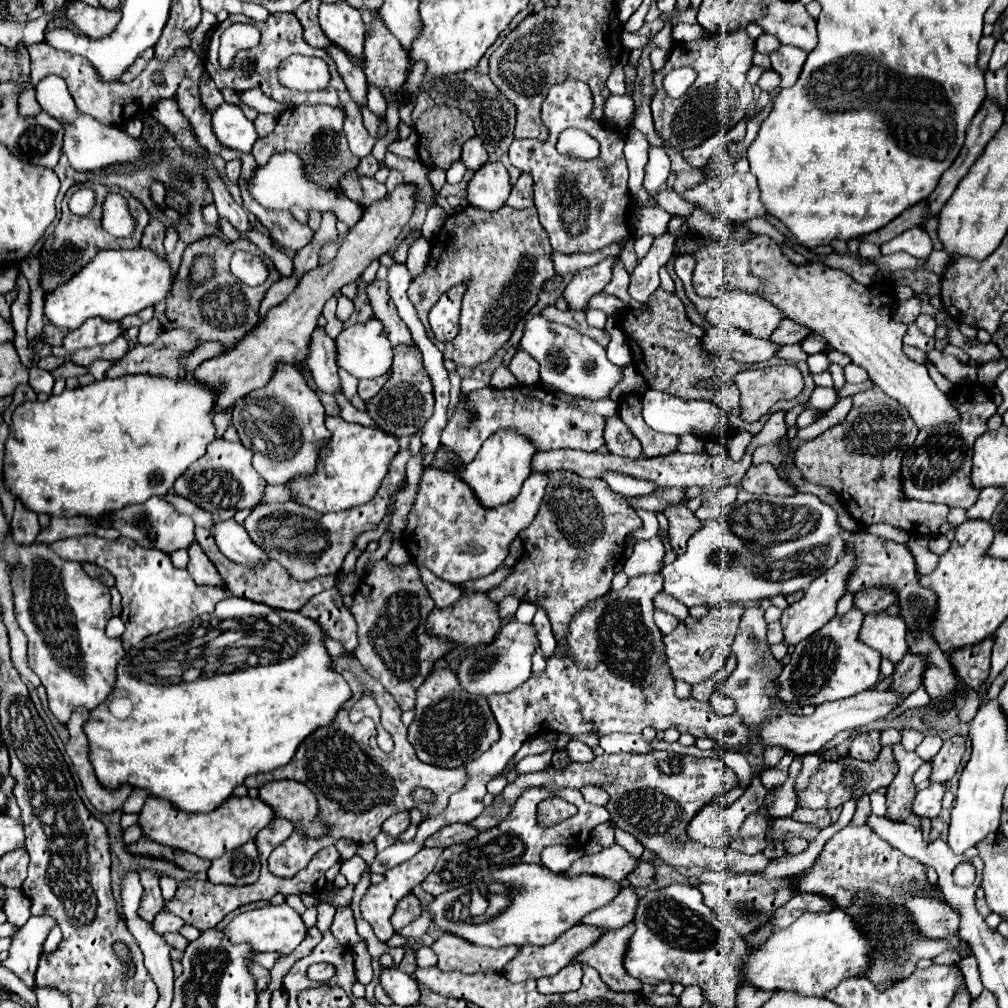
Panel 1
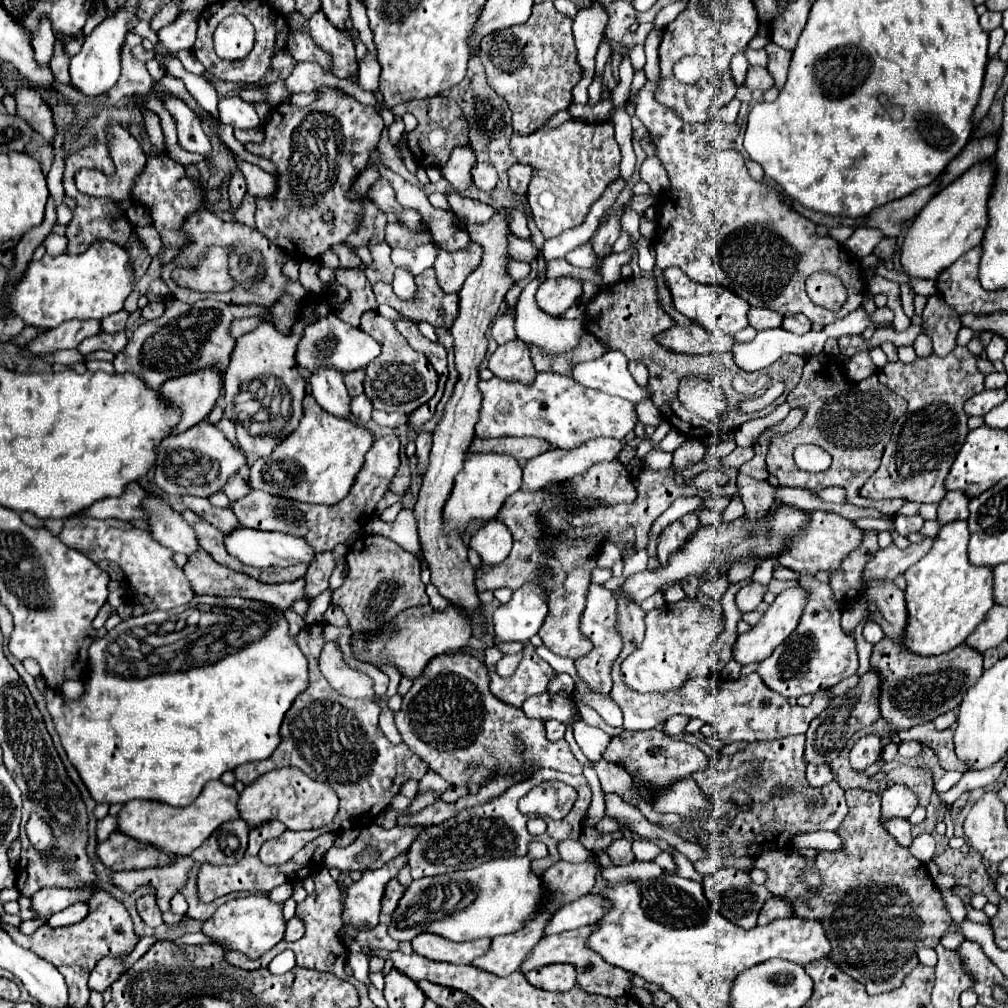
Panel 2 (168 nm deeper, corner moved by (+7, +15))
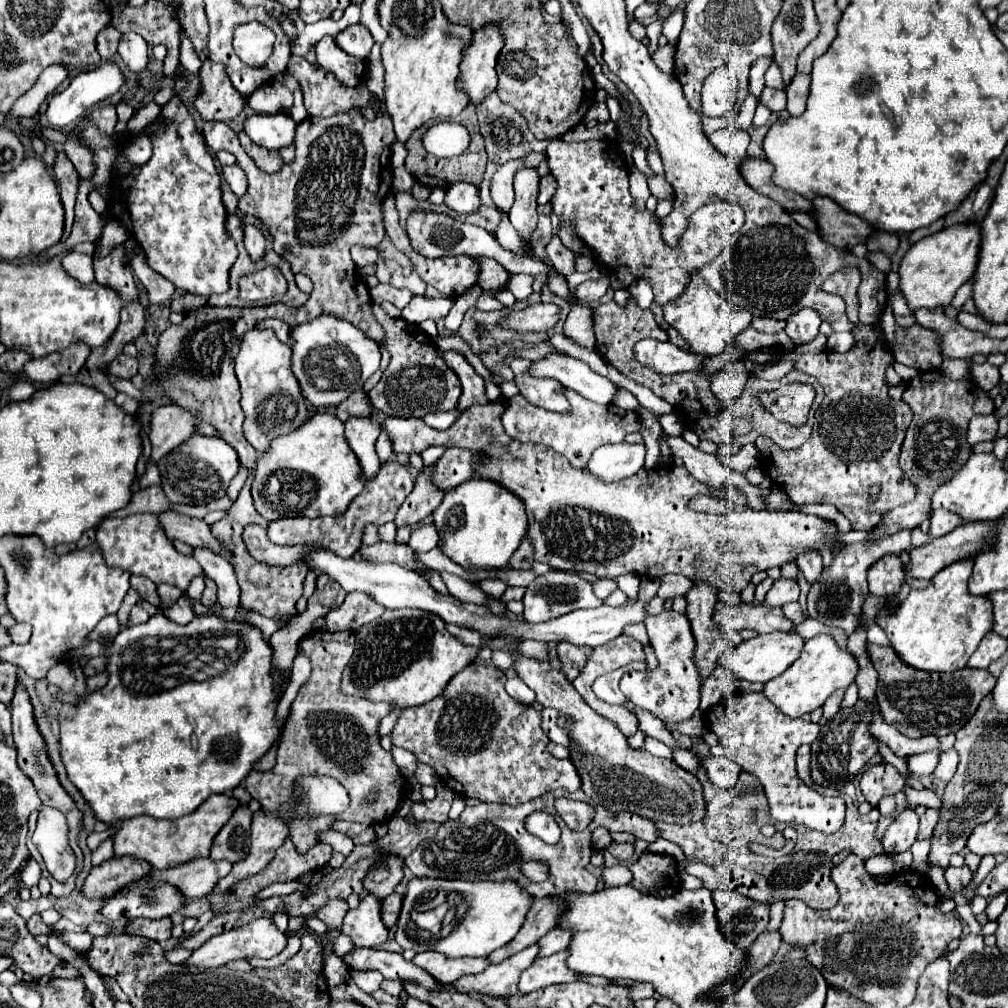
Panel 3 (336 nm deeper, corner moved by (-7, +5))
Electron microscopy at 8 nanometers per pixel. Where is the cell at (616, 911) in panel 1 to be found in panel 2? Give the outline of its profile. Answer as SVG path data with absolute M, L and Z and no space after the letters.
M599 894L581 896L577 902L571 902L571 904L559 908L549 918L543 934L557 934L557 932L581 928L585 924L595 924L607 908L609 908L609 902L603 900Z

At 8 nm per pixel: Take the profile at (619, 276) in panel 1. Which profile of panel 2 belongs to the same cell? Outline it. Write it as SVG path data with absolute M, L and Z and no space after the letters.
M623 206L615 208L613 216L609 216L609 222L605 226L599 226L597 234L591 238L591 246L597 256L607 256L611 252L611 246L621 234L621 214L623 214Z

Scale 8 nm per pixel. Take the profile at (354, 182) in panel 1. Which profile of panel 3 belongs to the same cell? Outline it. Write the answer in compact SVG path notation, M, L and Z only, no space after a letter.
M413 210L407 218L407 234L411 238L411 246L415 252L423 254L425 258L439 258L439 256L459 256L459 254L485 254L495 258L507 272L523 272L523 274L541 274L547 272L547 266L539 260L533 258L515 258L511 252L503 250L499 246L499 242L495 240L495 236L479 226L473 224L465 224L459 220L453 220L447 214L439 214L439 212L427 212L427 210Z

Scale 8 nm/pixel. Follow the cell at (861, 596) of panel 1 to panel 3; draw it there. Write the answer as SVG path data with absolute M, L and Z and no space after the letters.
M965 522L963 526L957 526L951 534L945 534L941 538L931 538L927 544L911 550L909 552L911 562L907 566L903 566L903 572L905 572L905 576L931 580L939 570L943 570L951 562L957 562L957 560L975 556L983 546L993 544L993 534L995 534L993 522Z

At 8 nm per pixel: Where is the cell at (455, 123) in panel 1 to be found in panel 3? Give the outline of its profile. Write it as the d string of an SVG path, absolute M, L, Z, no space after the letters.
M469 104L459 116L453 118L453 122L463 124L463 126L469 130L469 134L471 134L469 148L467 148L463 154L459 154L459 156L453 156L453 158L445 158L445 160L443 160L443 158L437 158L437 156L433 156L433 154L429 154L427 150L423 150L423 146L421 146L421 134L425 132L425 126L417 128L417 130L411 134L411 138L405 142L405 146L407 146L405 166L407 166L407 170L415 176L415 180L419 180L419 182L425 184L425 186L431 186L431 188L435 188L435 186L447 188L447 186L451 186L451 184L455 184L455 182L471 182L471 184L475 184L475 186L481 184L481 178L483 178L483 172L485 172L487 154L485 154L485 146L483 146L483 136L479 134L479 128L477 128L475 106Z

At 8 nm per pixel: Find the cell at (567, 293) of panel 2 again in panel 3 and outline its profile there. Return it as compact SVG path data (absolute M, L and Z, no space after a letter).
M553 302L549 304L535 304L525 308L523 312L513 312L507 320L503 320L505 326L515 328L519 332L541 332L541 330L551 330L561 316L561 308L555 306Z

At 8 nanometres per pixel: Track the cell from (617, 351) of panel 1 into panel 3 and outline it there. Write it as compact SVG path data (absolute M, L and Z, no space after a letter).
M553 354L551 358L533 362L529 372L543 378L555 378L559 384L579 392L595 404L611 404L615 394L621 390L615 382L593 372L585 362L571 356Z

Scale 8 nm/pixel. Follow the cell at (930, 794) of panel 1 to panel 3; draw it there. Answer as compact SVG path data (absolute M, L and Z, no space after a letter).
M903 810L895 822L883 834L883 850L885 852L905 852L917 840L919 832L919 814L915 810Z

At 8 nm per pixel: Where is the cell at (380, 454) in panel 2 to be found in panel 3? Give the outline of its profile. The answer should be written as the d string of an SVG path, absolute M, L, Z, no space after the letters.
M385 462L381 464L379 472L375 478L371 478L363 492L359 496L353 498L353 502L349 504L347 512L341 516L333 516L333 518L305 518L305 516L297 516L297 518L279 518L269 522L267 528L267 538L273 544L285 544L285 546L297 546L297 544L319 544L327 550L331 550L333 554L341 556L341 558L351 558L359 548L361 548L361 536L367 524L375 524L375 526L383 526L385 522L391 522L399 510L399 506L403 504L403 500L413 492L413 472L407 464L401 462Z

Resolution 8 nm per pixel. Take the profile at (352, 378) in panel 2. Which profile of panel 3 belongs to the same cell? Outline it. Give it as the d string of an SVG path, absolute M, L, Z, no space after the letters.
M363 388L355 390L351 394L351 398L347 398L345 402L341 402L337 406L337 410L335 410L335 416L341 418L343 422L347 418L351 418L351 416L369 416L369 414L373 414L373 406L369 402L369 394Z

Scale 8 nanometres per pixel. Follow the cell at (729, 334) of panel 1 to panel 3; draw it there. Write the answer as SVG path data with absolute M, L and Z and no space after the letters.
M643 338L635 344L635 358L661 374L701 370L703 362L707 360L703 354L683 350L671 342L659 342L653 338Z

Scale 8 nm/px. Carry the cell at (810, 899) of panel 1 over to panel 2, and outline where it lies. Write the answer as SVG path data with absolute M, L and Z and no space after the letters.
M769 898L765 902L765 906L761 908L761 912L759 912L757 924L759 926L765 926L765 924L771 924L773 920L777 920L777 918L791 916L793 914L793 908L787 908L787 906L791 906L791 904L789 902L783 902L779 898Z

